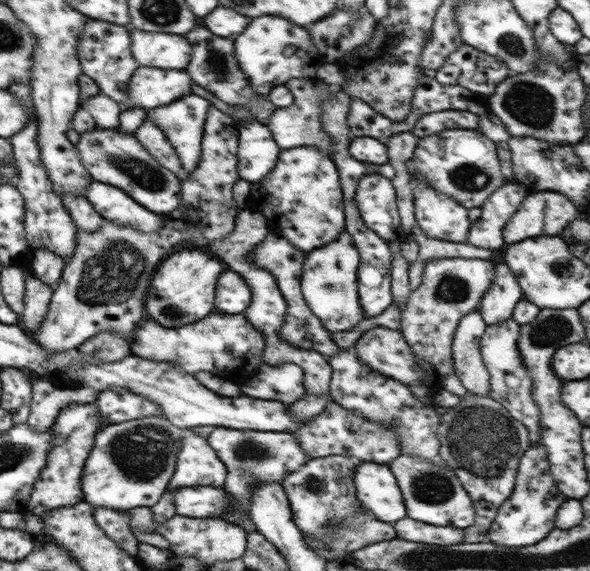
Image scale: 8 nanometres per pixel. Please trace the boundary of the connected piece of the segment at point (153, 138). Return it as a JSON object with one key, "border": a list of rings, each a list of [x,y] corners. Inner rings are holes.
{"border":[[[146,116],[134,135],[159,164],[175,173],[180,181],[186,179],[187,172],[183,170],[183,164],[181,164],[175,149],[153,120]]]}

